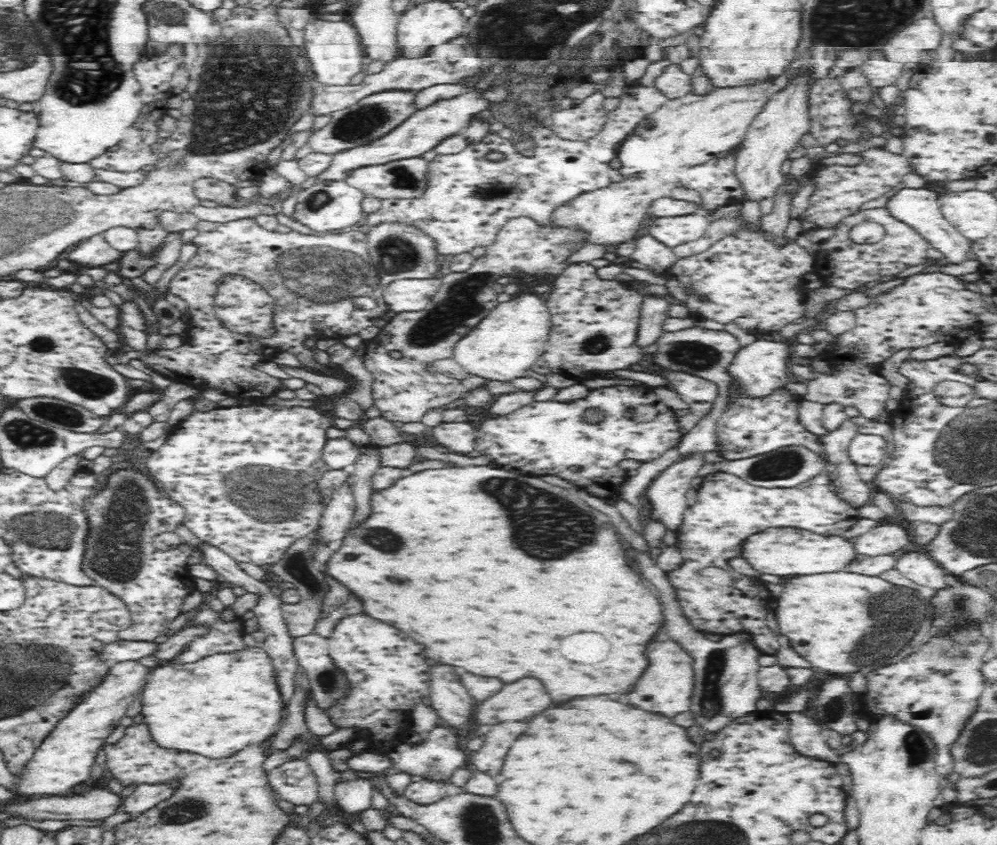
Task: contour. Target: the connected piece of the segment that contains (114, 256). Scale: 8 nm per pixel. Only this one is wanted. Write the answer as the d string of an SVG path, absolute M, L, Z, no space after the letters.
M101 235L88 238L84 242L78 243L68 251L68 260L78 262L77 267L104 266L110 262L118 261L123 253L118 252L106 242Z

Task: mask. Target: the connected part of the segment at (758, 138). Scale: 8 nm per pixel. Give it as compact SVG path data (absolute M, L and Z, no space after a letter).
M798 82L798 86L790 86L790 90L778 94L778 98L774 98L774 102L770 102L770 106L766 106L766 110L762 110L762 114L758 114L758 118L754 118L754 122L750 124L734 158L734 177L742 187L742 203L768 200L784 184L782 164L799 152L798 142L809 132L808 89L802 86L802 82Z

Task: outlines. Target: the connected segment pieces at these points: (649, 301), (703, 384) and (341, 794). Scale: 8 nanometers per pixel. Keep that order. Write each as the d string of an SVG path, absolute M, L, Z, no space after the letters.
M644 294L643 303L640 307L637 329L636 344L638 348L646 348L654 344L663 333L662 325L667 317L668 306L671 301L664 296L652 296Z
M662 372L662 378L666 378L668 388L678 394L682 402L689 405L693 402L714 402L720 394L718 387L708 380L684 374L682 372Z
M356 777L352 780L336 781L333 794L338 810L344 816L358 814L371 807L372 779Z

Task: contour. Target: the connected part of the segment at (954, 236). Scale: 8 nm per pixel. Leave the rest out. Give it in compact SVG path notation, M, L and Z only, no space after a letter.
M900 188L900 190L887 202L886 207L890 213L900 222L904 222L918 234L922 235L932 247L944 255L944 262L958 264L967 260L966 254L971 250L971 241L960 235L943 217L939 209L938 194L926 188Z

